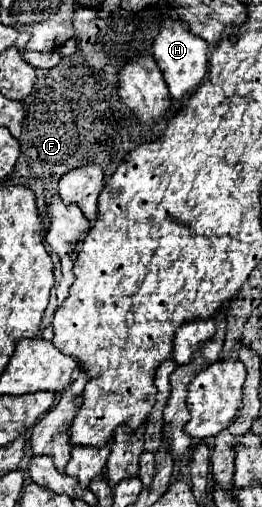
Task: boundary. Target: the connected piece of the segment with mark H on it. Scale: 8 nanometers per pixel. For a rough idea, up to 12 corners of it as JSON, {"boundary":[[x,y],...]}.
{"boundary":[[165,18],[153,40],[173,100],[207,74],[207,42]]}

